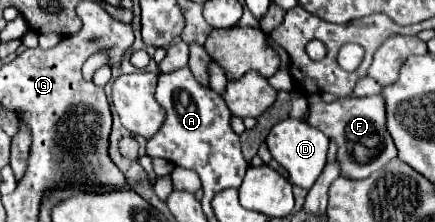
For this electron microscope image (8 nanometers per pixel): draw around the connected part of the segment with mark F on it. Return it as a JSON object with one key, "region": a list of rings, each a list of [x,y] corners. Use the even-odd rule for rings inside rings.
{"region":[[[366,77],[357,83],[353,96],[339,98],[330,104],[322,102],[318,96],[308,96],[310,126],[322,130],[330,140],[336,142],[336,160],[340,166],[340,176],[344,178],[368,178],[372,172],[376,172],[396,156],[396,146],[386,132],[384,100],[382,96],[371,96],[380,94],[381,90],[382,87],[374,79]]]}

